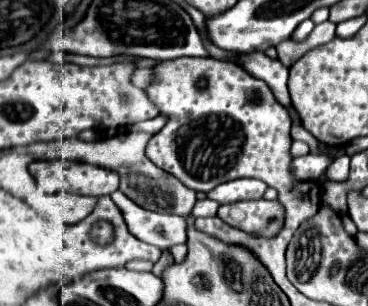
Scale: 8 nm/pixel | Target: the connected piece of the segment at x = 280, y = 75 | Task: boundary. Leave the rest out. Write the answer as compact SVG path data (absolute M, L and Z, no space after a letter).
M264 53L240 54L238 65L244 67L250 75L266 81L276 95L276 99L288 109L290 95L288 95L288 67L278 59L268 59Z

